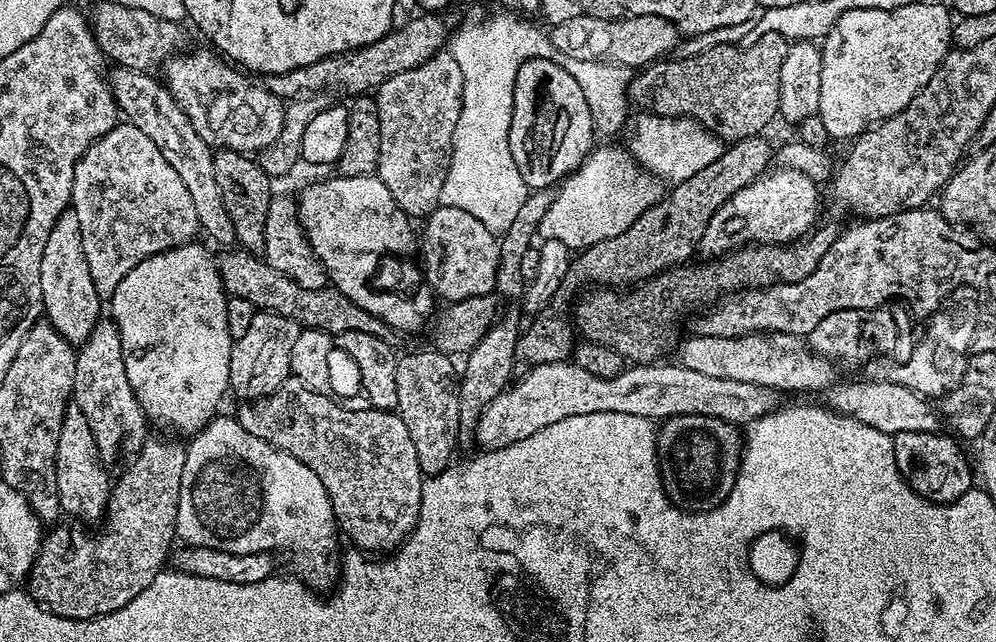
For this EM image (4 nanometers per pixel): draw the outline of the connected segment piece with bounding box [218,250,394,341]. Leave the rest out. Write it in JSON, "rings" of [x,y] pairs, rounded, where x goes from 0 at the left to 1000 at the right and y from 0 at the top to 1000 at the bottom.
{"rings":[[[225,389],[219,399],[221,436],[225,442],[229,461],[247,464],[258,483],[278,486],[281,492],[291,495],[302,512],[318,511],[333,519],[334,525],[347,514],[363,514],[365,520],[376,520],[380,526],[393,531],[396,512],[378,492],[372,492],[359,470],[351,470],[347,458],[343,458],[336,445],[323,452],[307,452],[307,445],[299,445],[295,433],[287,433],[287,427],[279,427],[275,414],[271,414],[260,397],[248,389]]]}

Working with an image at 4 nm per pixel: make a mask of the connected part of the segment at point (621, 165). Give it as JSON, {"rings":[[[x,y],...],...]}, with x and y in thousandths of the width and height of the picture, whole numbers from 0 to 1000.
{"rings":[[[606,221],[603,231],[602,226],[595,229],[589,249],[561,288],[548,333],[544,333],[541,360],[543,369],[562,372],[571,389],[587,388],[608,371],[624,364],[624,358],[632,355],[649,326],[663,310],[664,282],[643,257],[630,229],[621,231],[614,223],[618,221]]]}

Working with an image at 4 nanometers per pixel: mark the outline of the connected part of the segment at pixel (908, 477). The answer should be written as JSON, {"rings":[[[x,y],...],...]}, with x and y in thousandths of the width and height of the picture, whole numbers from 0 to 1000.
{"rings":[[[910,670],[896,681],[902,732],[907,738],[909,751],[935,785],[958,782],[978,757],[978,729],[972,724],[972,710],[964,699],[965,687],[959,678],[948,678],[947,671]]]}

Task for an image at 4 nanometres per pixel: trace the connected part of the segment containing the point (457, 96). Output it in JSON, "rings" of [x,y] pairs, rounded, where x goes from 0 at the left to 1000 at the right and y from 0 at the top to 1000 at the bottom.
{"rings":[[[447,78],[424,97],[424,103],[416,103],[416,109],[396,115],[396,121],[384,128],[377,139],[376,154],[380,165],[380,196],[384,202],[377,273],[382,276],[388,296],[396,302],[396,312],[411,340],[429,340],[437,324],[443,322],[444,290],[448,290],[454,252],[456,196],[460,196],[464,171],[464,109],[460,97],[456,97],[453,79]]]}

